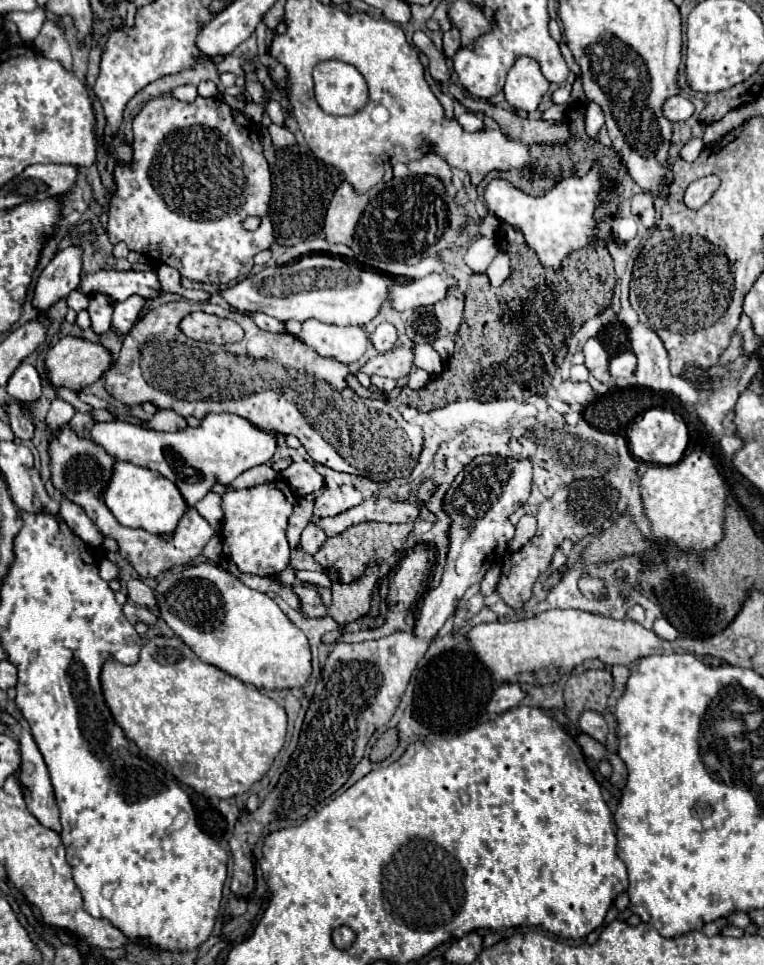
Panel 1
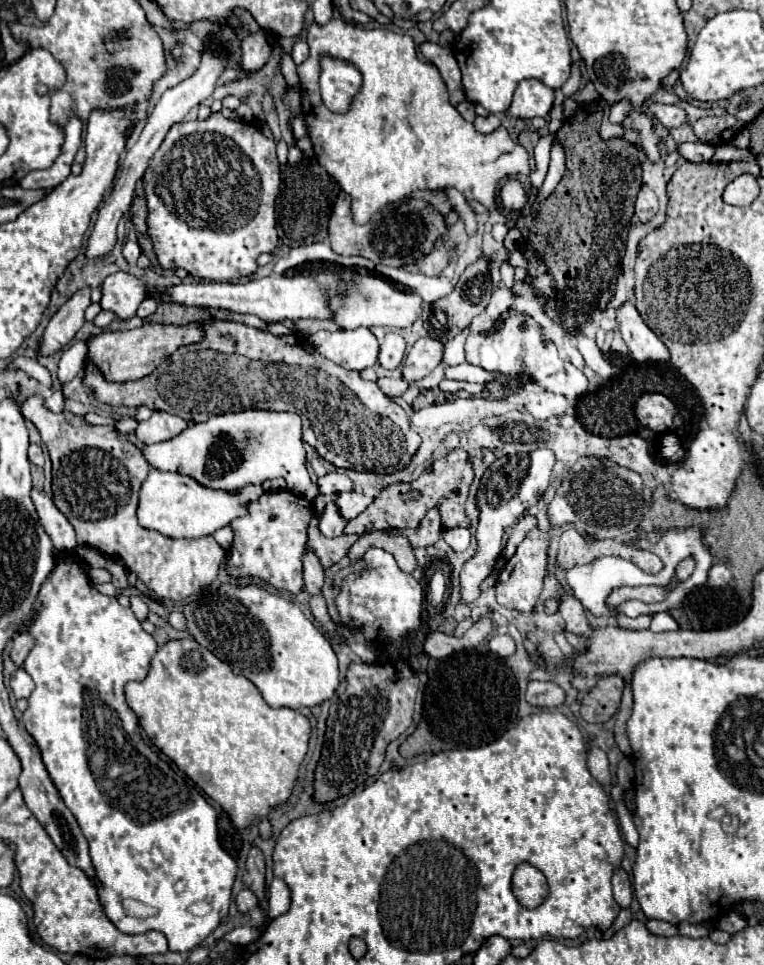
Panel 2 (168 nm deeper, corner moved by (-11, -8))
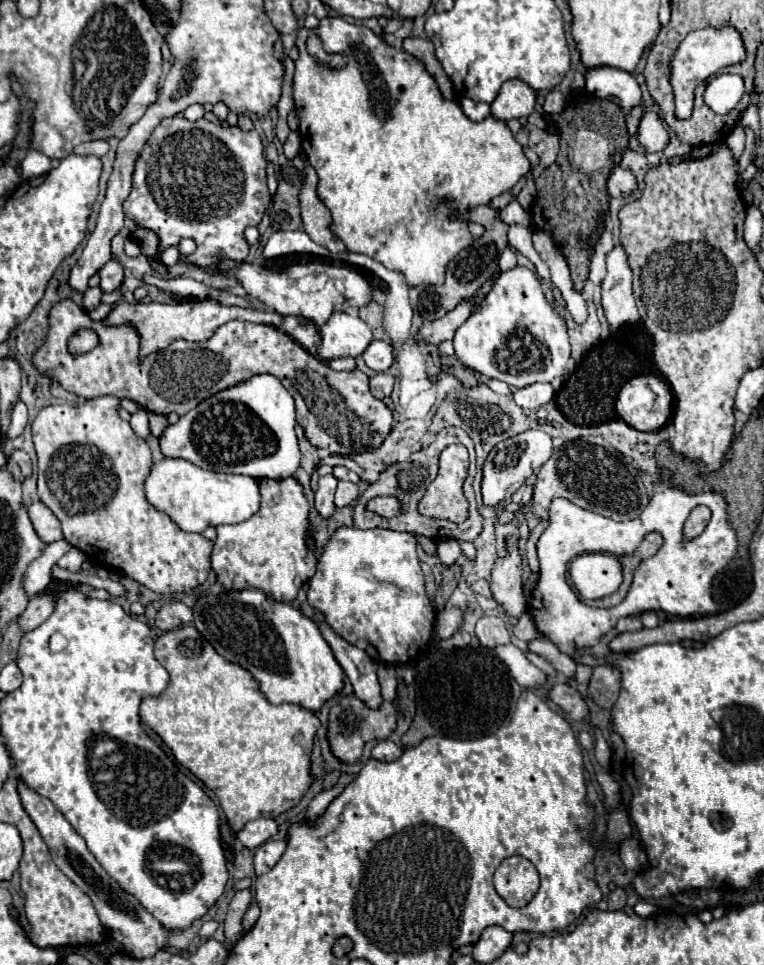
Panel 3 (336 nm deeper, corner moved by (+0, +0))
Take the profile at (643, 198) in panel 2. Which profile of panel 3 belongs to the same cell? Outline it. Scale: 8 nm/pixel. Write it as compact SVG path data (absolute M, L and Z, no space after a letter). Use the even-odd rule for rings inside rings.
M616 167L608 177L608 193L618 199L628 199L638 189L638 181L630 169Z

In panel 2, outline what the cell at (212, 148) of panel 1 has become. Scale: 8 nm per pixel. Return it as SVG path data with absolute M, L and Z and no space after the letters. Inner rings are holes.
M213 113L207 121L183 121L183 123L175 123L165 141L161 143L161 147L155 151L155 155L149 161L149 169L143 175L143 189L145 189L145 199L147 199L147 209L149 209L149 217L147 217L147 225L149 225L149 235L153 241L153 249L155 255L161 263L163 269L177 269L183 267L189 275L197 277L197 279L209 279L209 281L235 281L239 277L249 277L257 271L257 257L261 253L273 253L273 249L277 247L277 229L275 229L275 199L279 193L279 185L281 185L281 169L279 169L279 161L275 155L275 141L267 139L255 125L247 123L247 121L231 121L225 119L221 113Z

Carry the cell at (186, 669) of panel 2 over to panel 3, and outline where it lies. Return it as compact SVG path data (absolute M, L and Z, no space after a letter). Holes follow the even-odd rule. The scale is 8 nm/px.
M194 625L166 631L156 639L156 659L170 673L168 687L156 697L144 697L140 719L170 747L176 761L196 775L220 801L234 831L262 815L280 815L294 807L310 787L312 737L320 725L316 715L300 705L272 705L260 693L256 679L240 665L224 661Z

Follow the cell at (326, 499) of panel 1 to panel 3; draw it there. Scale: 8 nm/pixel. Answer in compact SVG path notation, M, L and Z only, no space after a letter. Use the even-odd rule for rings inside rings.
M338 481L338 487L336 487L336 507L346 507L346 505L352 505L356 499L358 499L358 485L356 483L350 483L350 481Z

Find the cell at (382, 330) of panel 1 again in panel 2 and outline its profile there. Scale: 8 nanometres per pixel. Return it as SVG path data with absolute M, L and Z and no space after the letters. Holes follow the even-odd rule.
M387 333L379 349L379 365L383 369L397 369L405 357L405 341L399 333Z

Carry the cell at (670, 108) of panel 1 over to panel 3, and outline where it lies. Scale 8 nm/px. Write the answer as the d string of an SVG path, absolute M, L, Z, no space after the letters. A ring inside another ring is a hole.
M614 67L590 69L586 73L586 89L596 97L614 101L622 109L632 109L642 105L642 91L638 81L622 69Z

